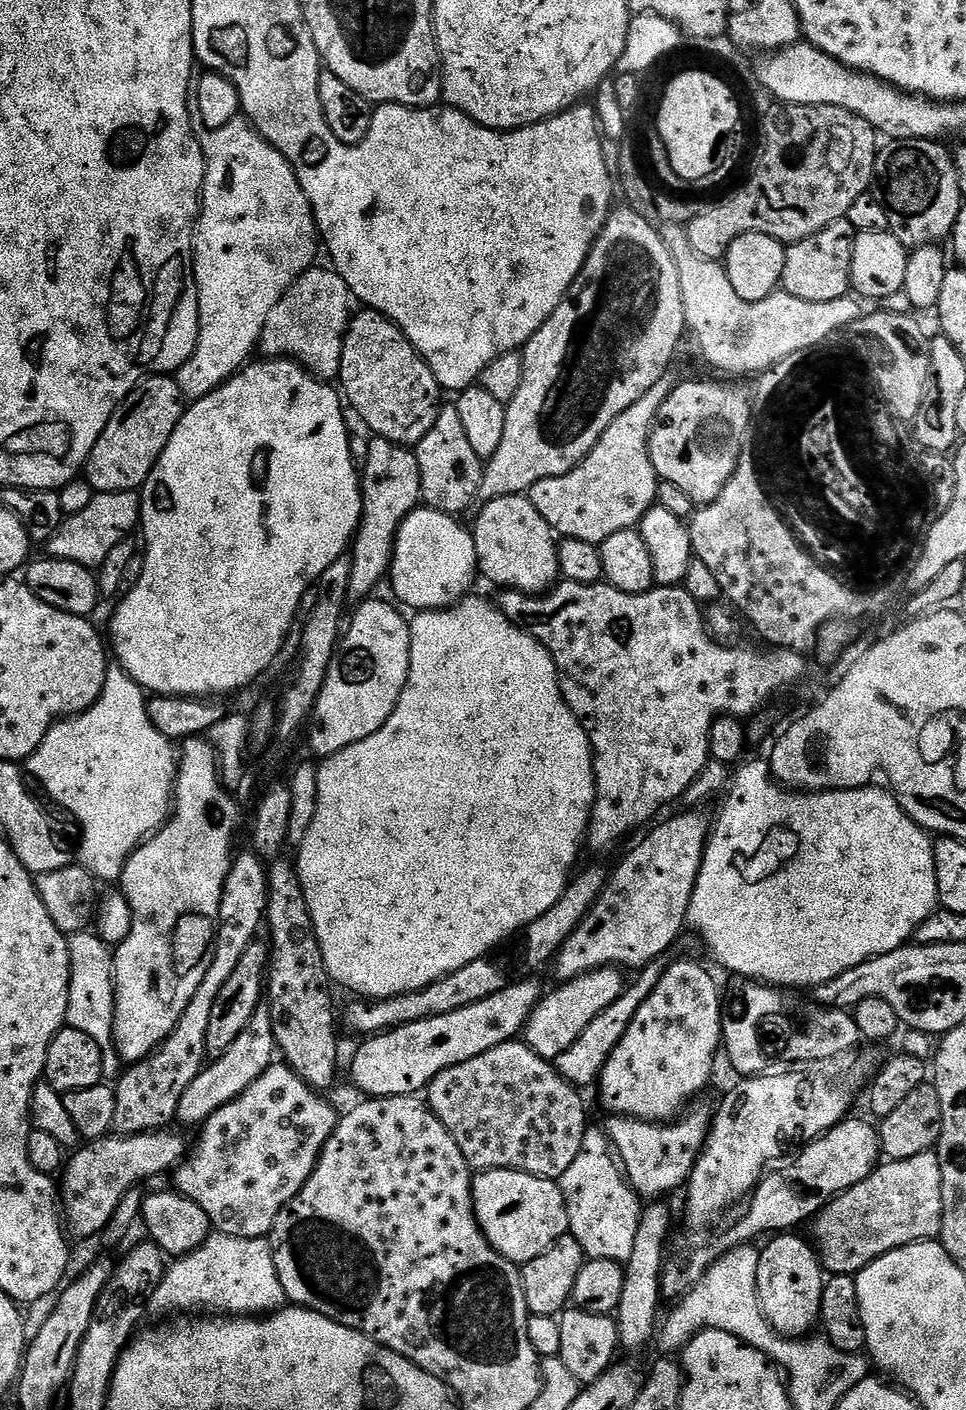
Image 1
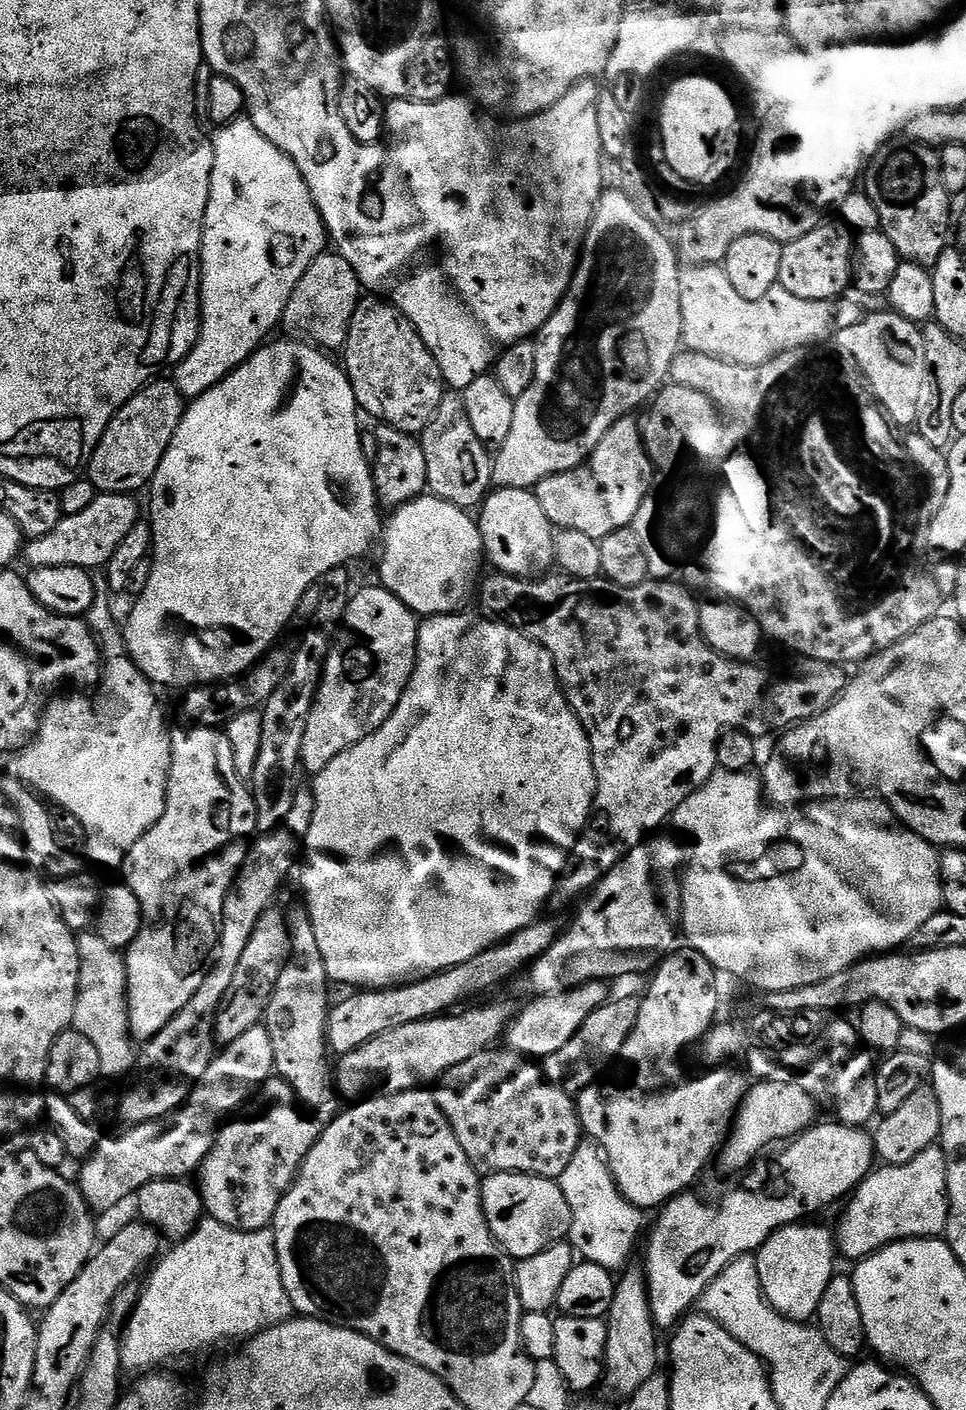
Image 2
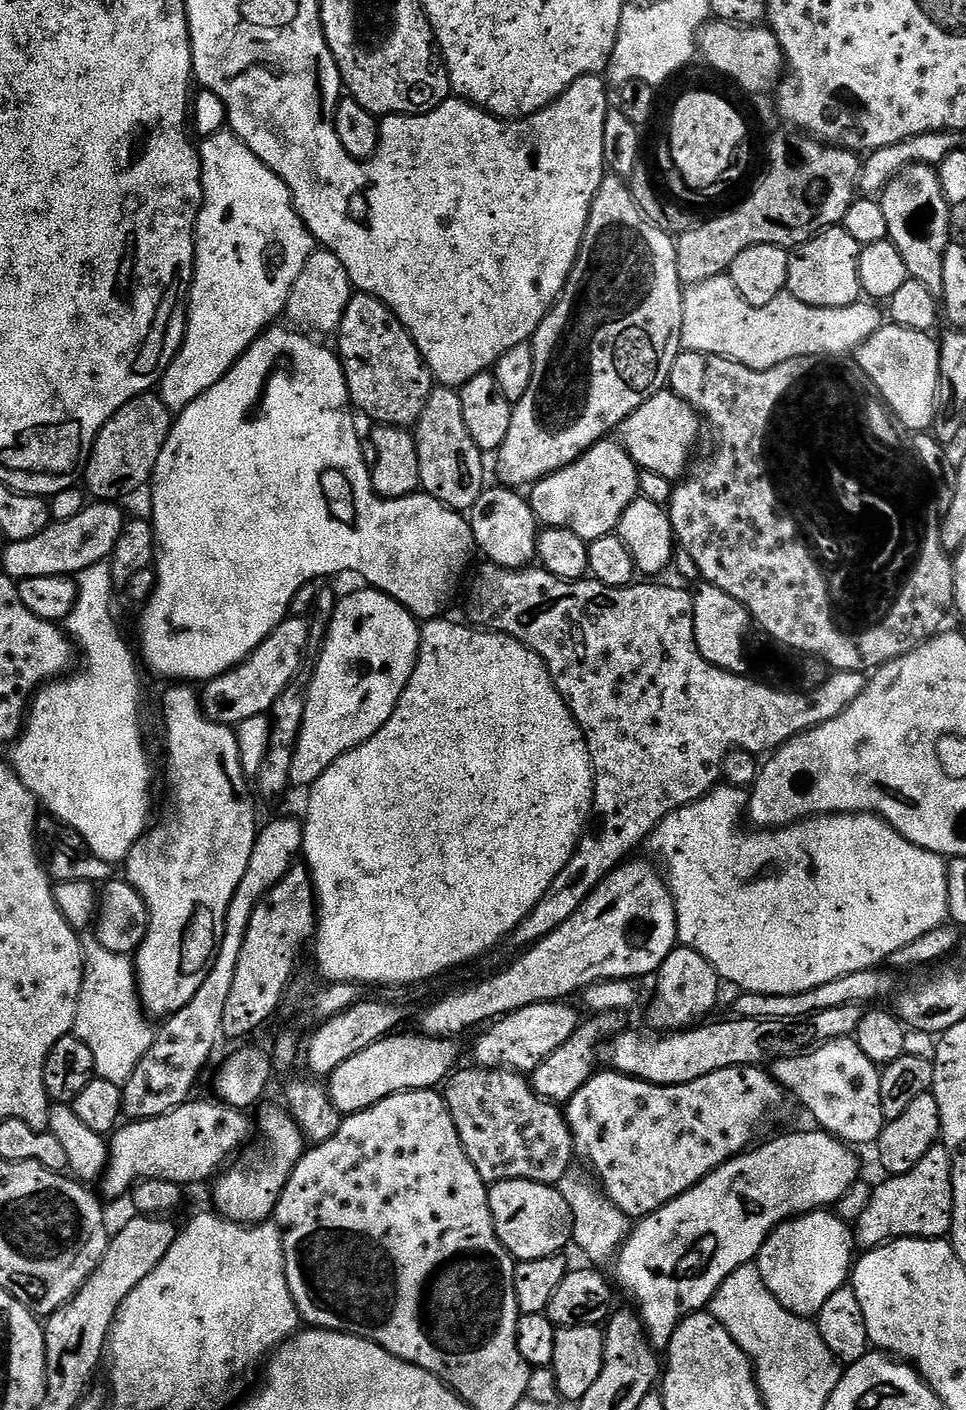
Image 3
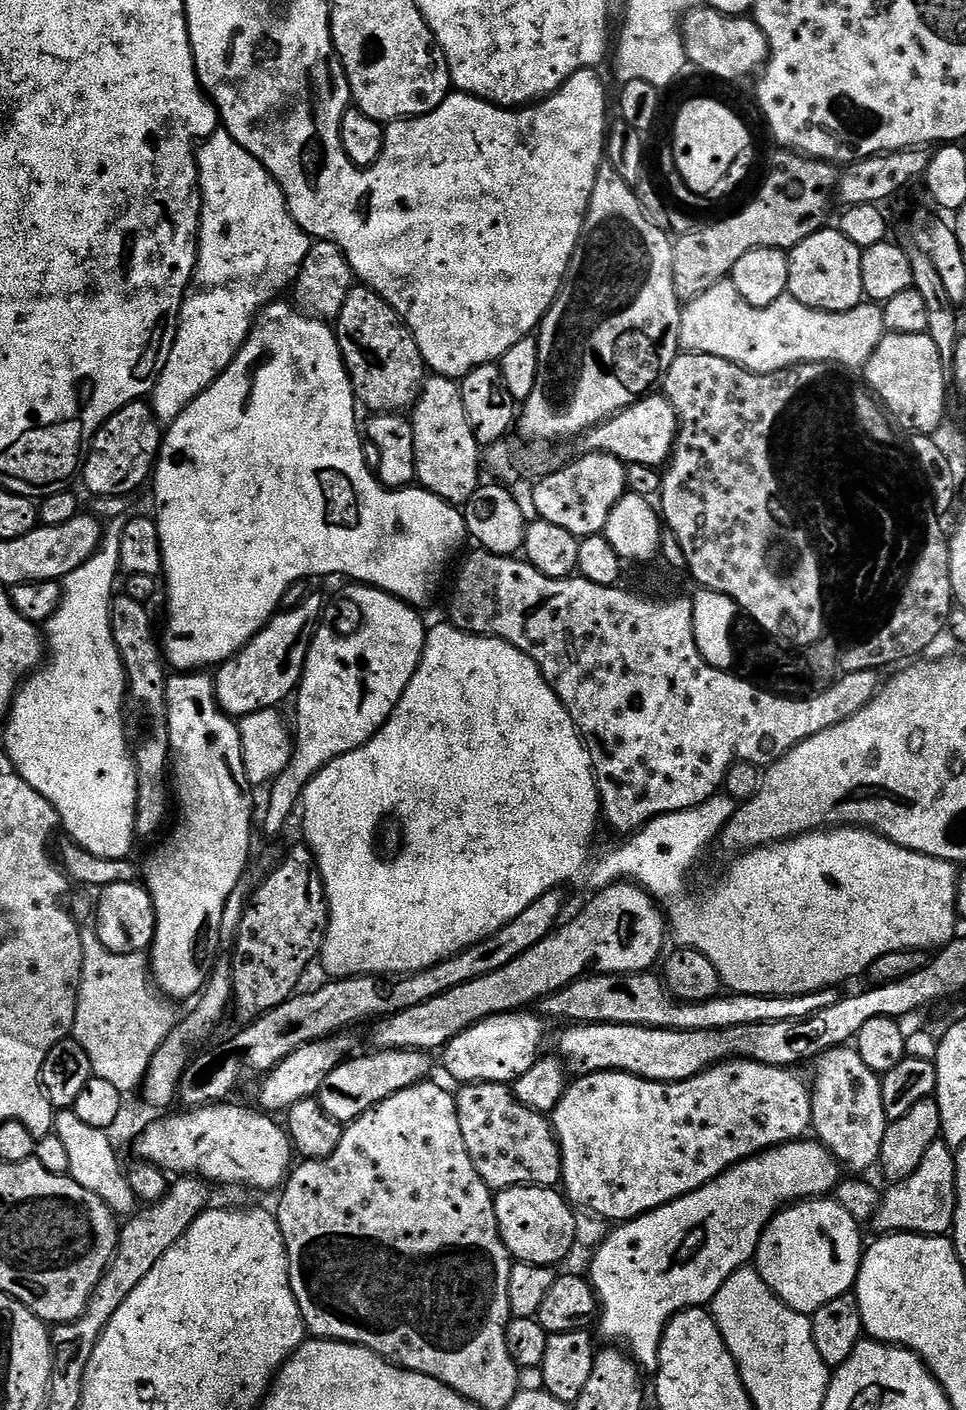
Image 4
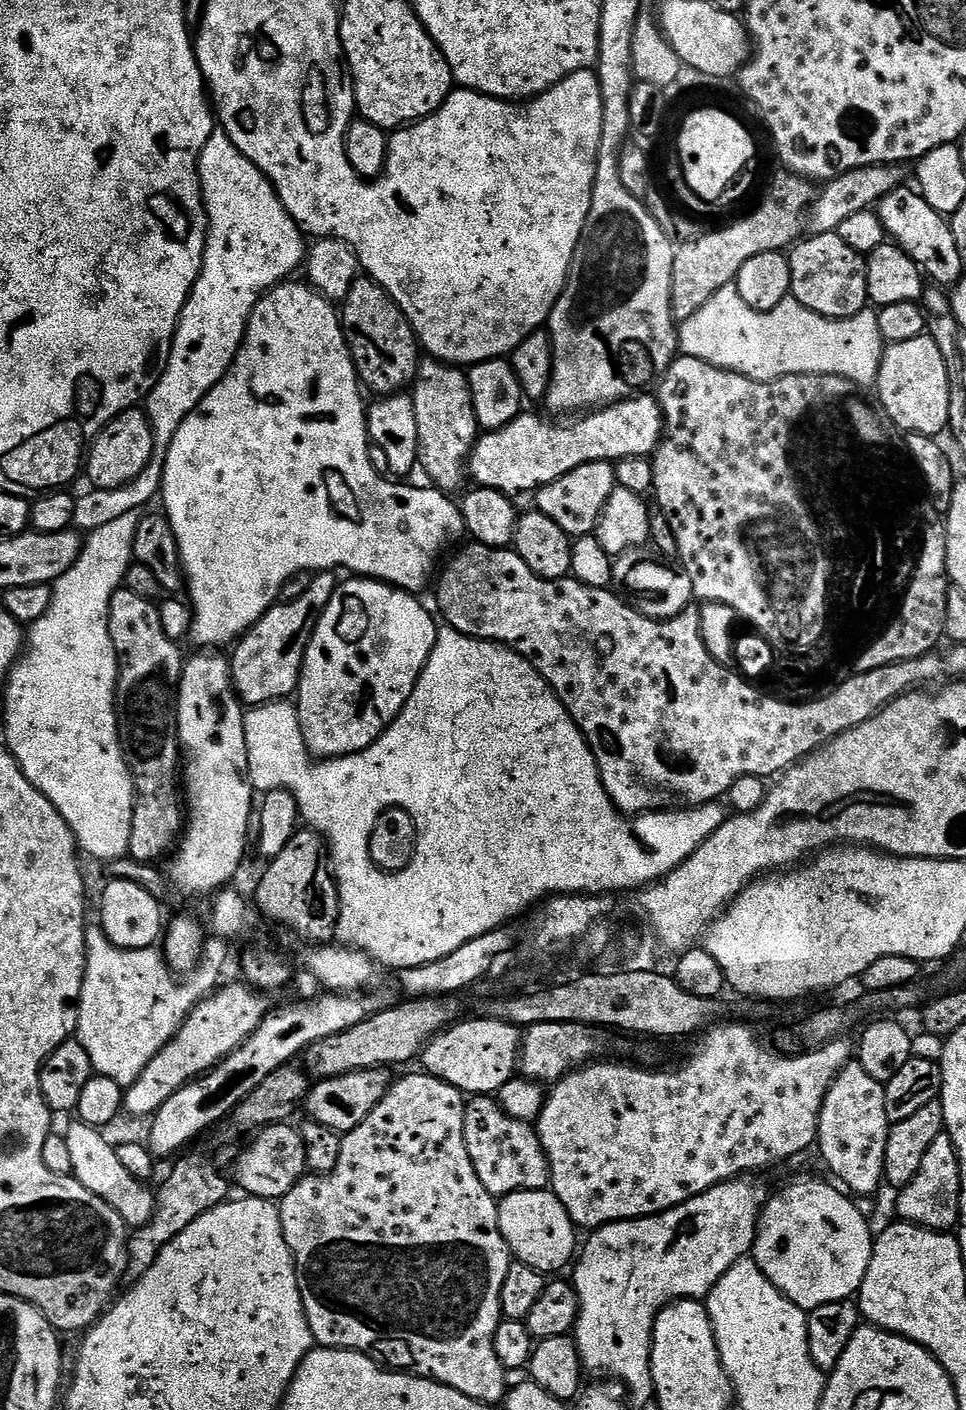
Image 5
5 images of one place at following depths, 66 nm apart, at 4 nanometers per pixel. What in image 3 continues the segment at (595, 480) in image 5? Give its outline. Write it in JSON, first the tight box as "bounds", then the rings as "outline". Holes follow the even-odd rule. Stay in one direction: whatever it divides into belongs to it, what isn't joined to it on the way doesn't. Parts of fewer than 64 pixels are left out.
{"bounds":[531,438,640,542],"outline":[[[605,438],[583,452],[573,464],[531,485],[532,512],[541,525],[565,528],[589,542],[613,535],[626,506],[638,499],[640,473],[619,439]]]}

